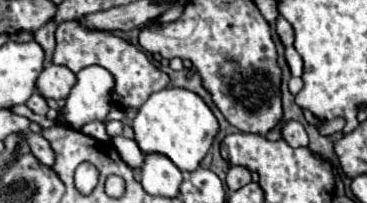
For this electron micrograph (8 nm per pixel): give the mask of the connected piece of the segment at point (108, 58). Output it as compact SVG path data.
M73 19L57 25L57 47L53 57L55 65L69 67L73 73L85 69L87 65L105 67L115 77L115 93L111 93L111 103L119 109L139 109L151 93L169 85L169 75L159 71L139 47L115 37L113 33L99 33L99 29L87 29L85 25L79 25L79 21L81 19Z

